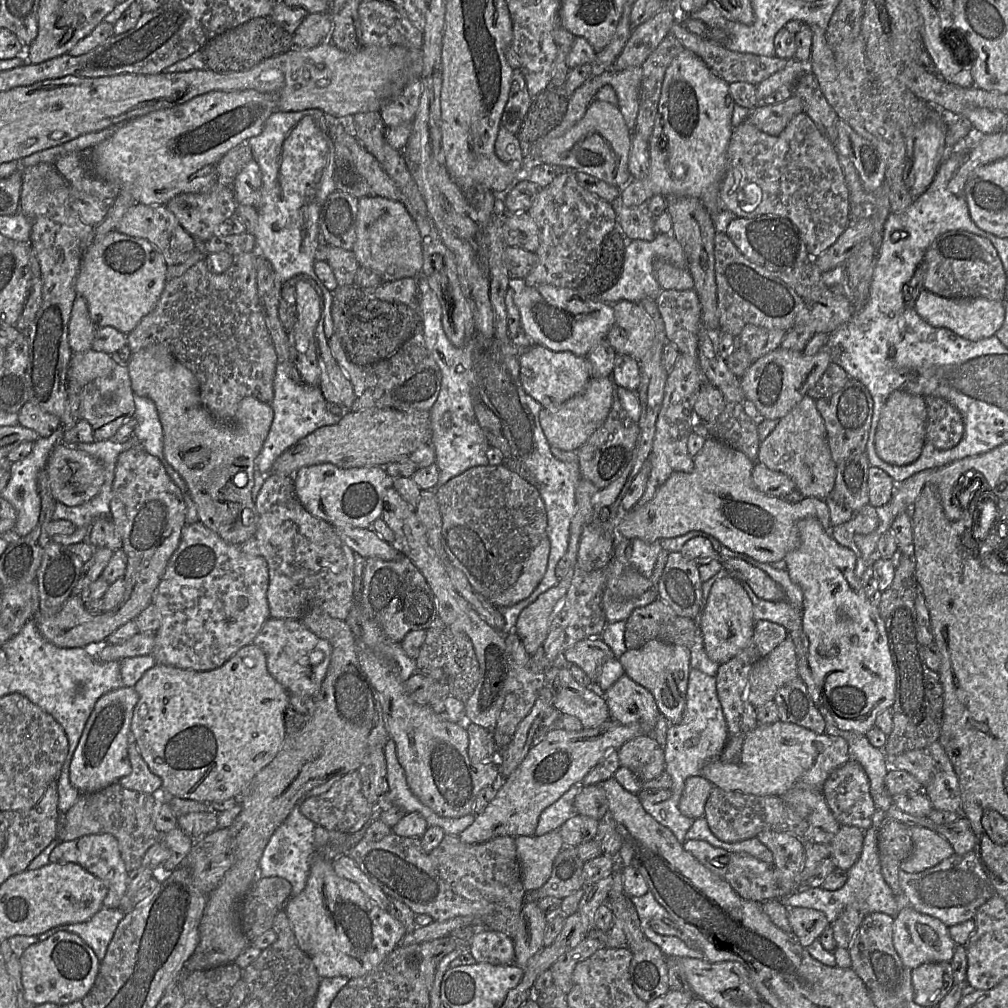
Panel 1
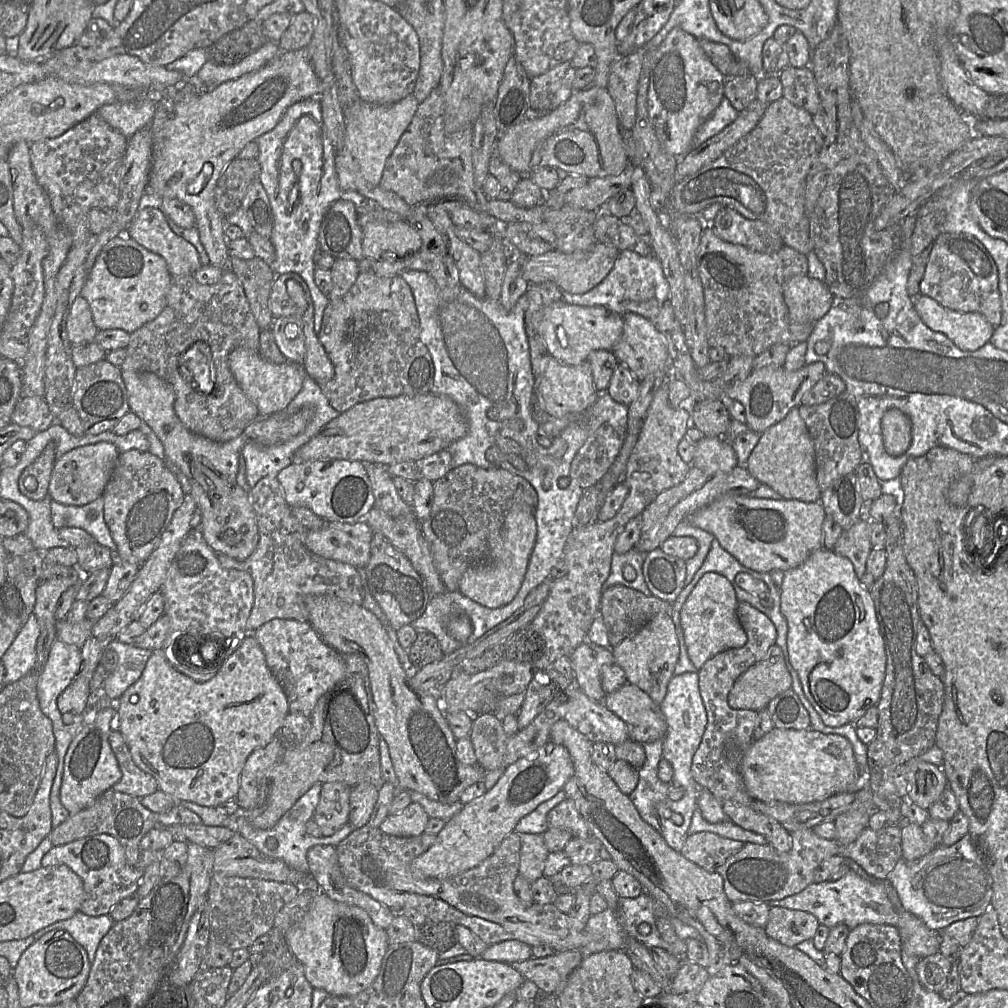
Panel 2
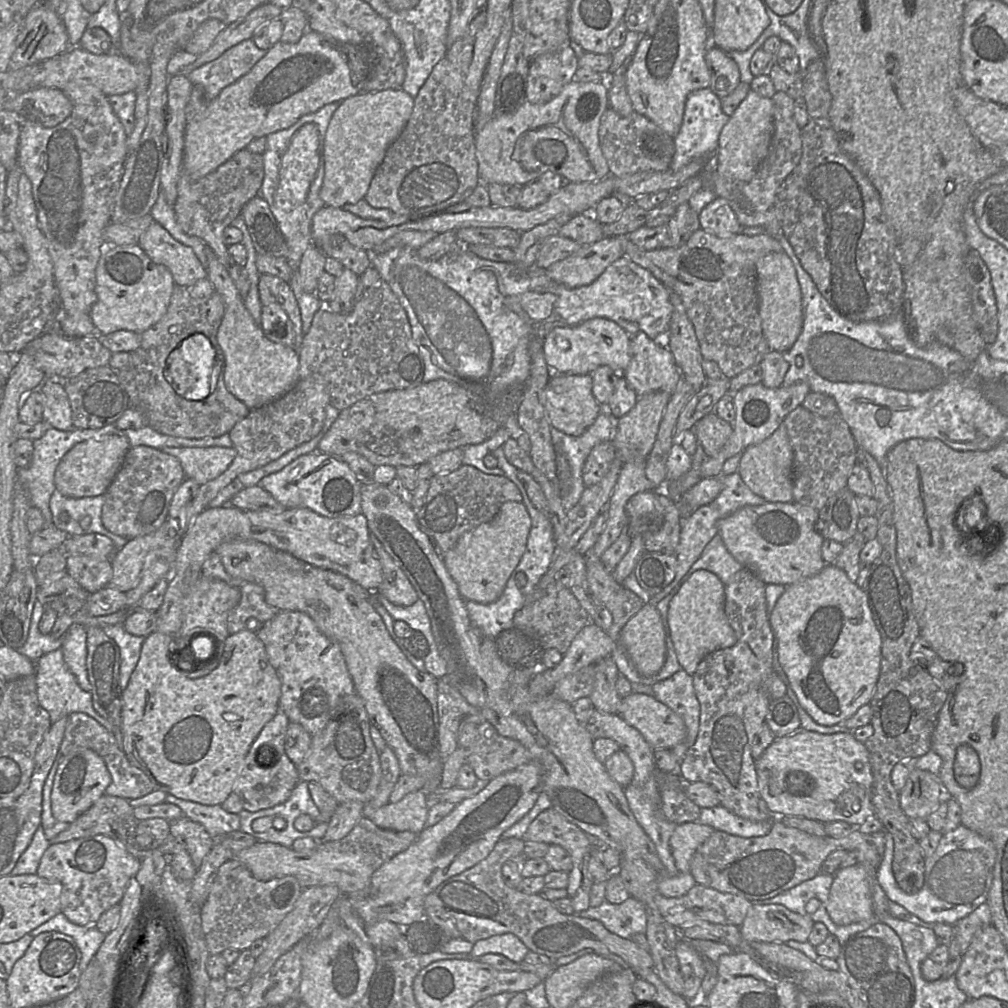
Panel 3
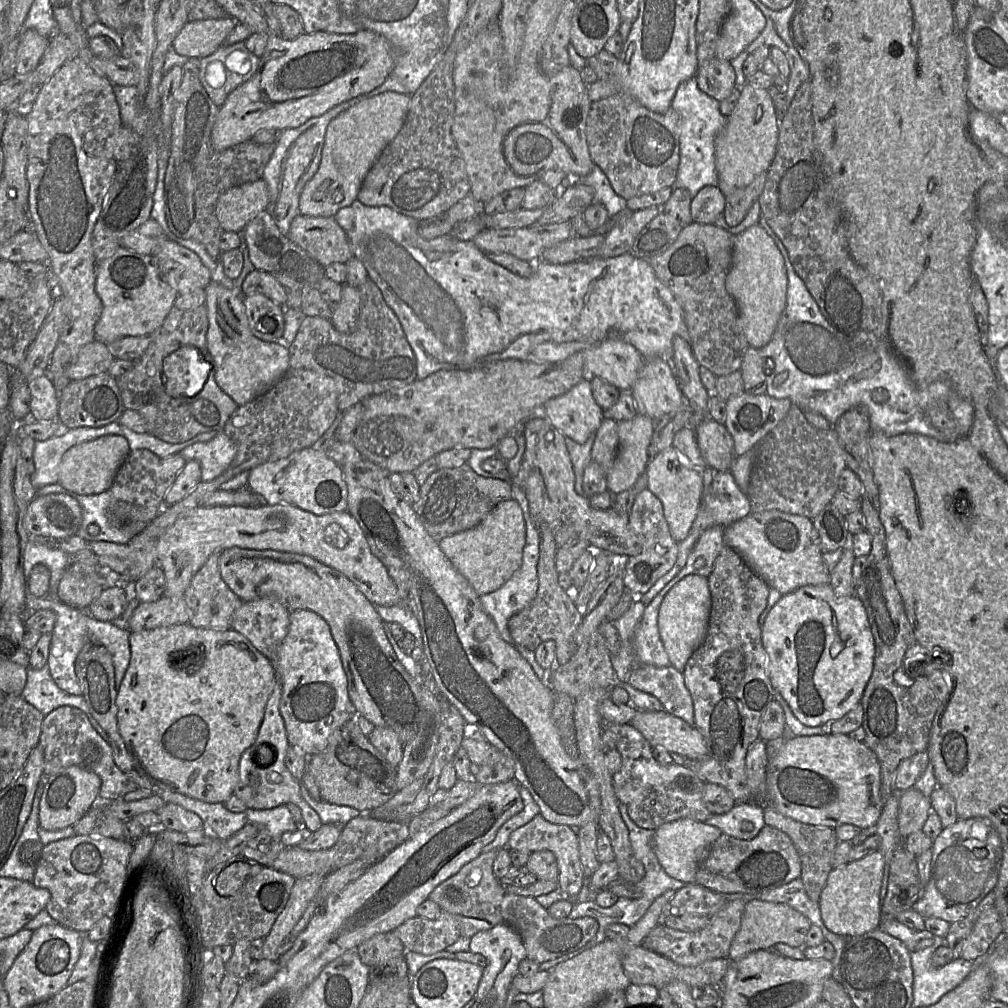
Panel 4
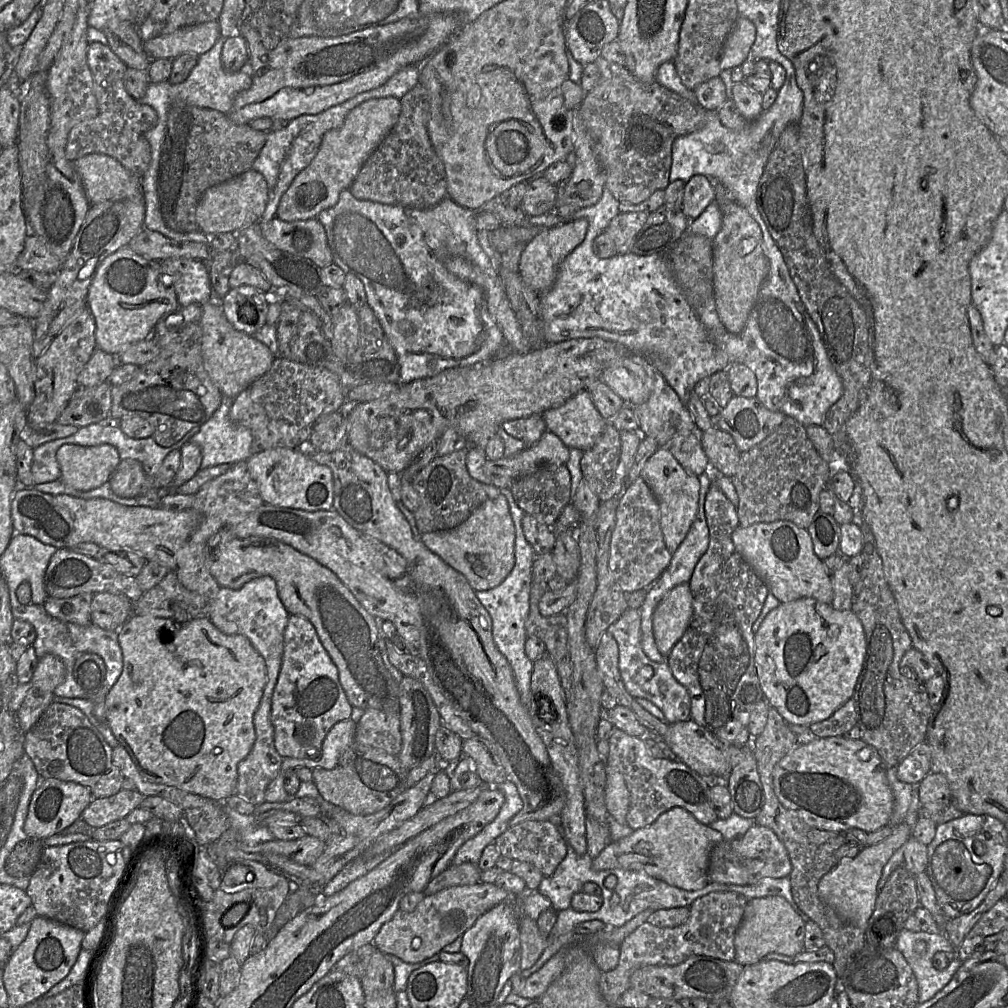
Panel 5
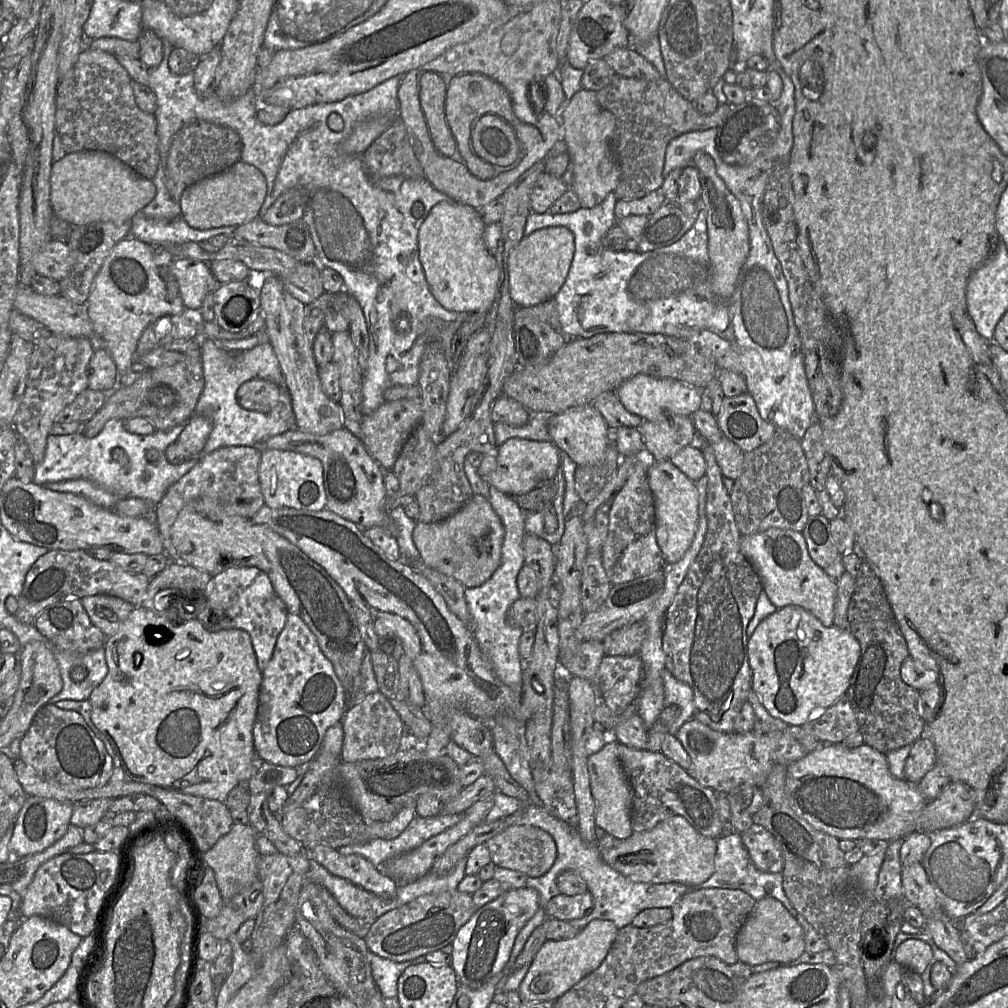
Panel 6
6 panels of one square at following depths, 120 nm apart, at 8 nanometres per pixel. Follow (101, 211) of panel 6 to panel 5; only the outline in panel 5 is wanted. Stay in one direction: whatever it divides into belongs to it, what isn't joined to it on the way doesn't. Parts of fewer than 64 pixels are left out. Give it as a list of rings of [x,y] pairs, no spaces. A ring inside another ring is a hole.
[[[92,153],[73,161],[90,204],[143,195],[142,179],[111,156]]]

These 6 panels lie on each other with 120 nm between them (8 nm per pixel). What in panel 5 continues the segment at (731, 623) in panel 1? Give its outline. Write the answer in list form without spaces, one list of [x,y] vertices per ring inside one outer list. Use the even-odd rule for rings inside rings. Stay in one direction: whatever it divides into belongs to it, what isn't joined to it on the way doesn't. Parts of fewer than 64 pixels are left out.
[[[688,583],[677,585],[656,607],[653,633],[657,648],[665,658],[685,633],[692,615],[693,597]]]

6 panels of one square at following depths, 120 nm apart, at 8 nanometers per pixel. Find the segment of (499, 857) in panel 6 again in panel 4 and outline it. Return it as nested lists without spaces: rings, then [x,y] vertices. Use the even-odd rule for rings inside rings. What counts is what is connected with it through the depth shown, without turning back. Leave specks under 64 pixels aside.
[[[536,815],[531,821],[511,833],[507,845],[509,851],[537,852],[550,850],[554,853],[558,870],[559,889],[566,894],[567,899],[575,899],[585,883],[585,874],[579,857],[579,840],[577,830],[563,824],[547,821],[542,815]]]

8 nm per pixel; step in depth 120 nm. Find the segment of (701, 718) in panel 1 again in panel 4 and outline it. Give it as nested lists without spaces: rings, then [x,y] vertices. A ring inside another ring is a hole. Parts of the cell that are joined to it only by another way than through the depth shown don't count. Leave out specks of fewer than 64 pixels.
[[[636,599],[630,610],[622,617],[614,621],[618,632],[620,649],[615,656],[612,656],[613,667],[616,671],[620,684],[628,683],[634,688],[655,696],[665,708],[665,711],[675,715],[688,724],[694,726],[694,705],[690,691],[685,685],[682,672],[674,666],[655,667],[639,662],[635,648],[635,632],[644,613],[645,605]]]

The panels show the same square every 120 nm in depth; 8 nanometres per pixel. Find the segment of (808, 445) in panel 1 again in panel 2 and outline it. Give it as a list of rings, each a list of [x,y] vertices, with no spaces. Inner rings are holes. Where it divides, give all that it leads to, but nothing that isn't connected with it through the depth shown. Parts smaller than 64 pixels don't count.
[[[798,406],[762,433],[745,467],[761,484],[775,490],[783,499],[820,502],[822,491],[817,483],[814,443]]]

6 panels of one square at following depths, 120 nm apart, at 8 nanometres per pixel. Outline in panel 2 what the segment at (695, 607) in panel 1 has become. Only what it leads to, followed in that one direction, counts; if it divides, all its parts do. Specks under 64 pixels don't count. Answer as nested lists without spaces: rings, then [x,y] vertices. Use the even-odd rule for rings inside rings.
[[[658,547],[646,554],[643,575],[653,596],[672,604],[686,585],[686,563]]]

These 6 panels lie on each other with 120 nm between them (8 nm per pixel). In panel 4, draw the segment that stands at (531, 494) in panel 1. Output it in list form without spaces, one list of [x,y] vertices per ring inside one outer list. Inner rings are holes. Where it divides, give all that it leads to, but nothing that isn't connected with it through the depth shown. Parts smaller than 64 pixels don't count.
[[[468,463],[457,468],[439,468],[420,486],[420,500],[414,506],[415,511],[427,533],[439,542],[447,536],[477,526],[491,510],[501,502],[513,498],[511,483],[499,479],[488,479],[476,474]]]

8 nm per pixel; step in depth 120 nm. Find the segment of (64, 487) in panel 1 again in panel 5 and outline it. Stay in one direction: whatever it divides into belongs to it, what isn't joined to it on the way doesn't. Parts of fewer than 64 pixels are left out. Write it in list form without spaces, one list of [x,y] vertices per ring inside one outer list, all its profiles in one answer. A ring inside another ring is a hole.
[[[64,444],[56,453],[61,480],[71,488],[88,491],[109,482],[120,462],[118,450],[110,444],[80,446]]]

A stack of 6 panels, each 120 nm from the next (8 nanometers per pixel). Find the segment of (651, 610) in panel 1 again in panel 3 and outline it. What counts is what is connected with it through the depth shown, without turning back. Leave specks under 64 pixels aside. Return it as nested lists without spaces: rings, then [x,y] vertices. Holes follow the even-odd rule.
[[[590,553],[585,556],[585,560],[589,586],[612,615],[613,622],[606,633],[613,641],[620,643],[623,628],[645,602],[637,594],[617,583],[600,558]]]

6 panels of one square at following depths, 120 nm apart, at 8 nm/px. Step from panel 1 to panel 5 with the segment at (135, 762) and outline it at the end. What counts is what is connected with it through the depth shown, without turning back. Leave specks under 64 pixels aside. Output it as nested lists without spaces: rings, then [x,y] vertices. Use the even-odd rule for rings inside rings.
[[[57,702],[50,704],[35,726],[25,734],[23,746],[25,755],[31,759],[43,780],[56,778],[81,784],[89,788],[95,799],[112,796],[122,789],[124,776],[113,764],[112,748],[78,708]]]

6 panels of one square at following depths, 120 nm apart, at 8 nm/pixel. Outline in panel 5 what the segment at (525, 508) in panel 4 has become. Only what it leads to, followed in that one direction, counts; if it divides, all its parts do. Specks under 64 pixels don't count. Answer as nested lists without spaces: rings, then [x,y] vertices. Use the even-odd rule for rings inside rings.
[[[511,488],[501,490],[502,495],[508,501],[512,520],[515,525],[515,565],[507,578],[497,587],[485,591],[475,591],[477,598],[488,611],[492,619],[493,639],[500,652],[507,658],[514,674],[516,687],[523,706],[530,708],[532,701],[531,674],[533,661],[525,653],[525,641],[527,639],[525,622],[530,612],[530,594],[532,586],[532,566],[535,553],[528,543],[523,532],[522,521],[525,512],[514,500]]]

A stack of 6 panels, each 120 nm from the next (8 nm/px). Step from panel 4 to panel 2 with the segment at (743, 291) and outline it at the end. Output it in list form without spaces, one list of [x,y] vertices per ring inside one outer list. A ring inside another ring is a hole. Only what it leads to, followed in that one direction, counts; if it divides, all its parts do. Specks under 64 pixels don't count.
[[[795,275],[783,285],[783,294],[793,322],[820,320],[830,309],[834,296],[824,281],[808,275]]]

